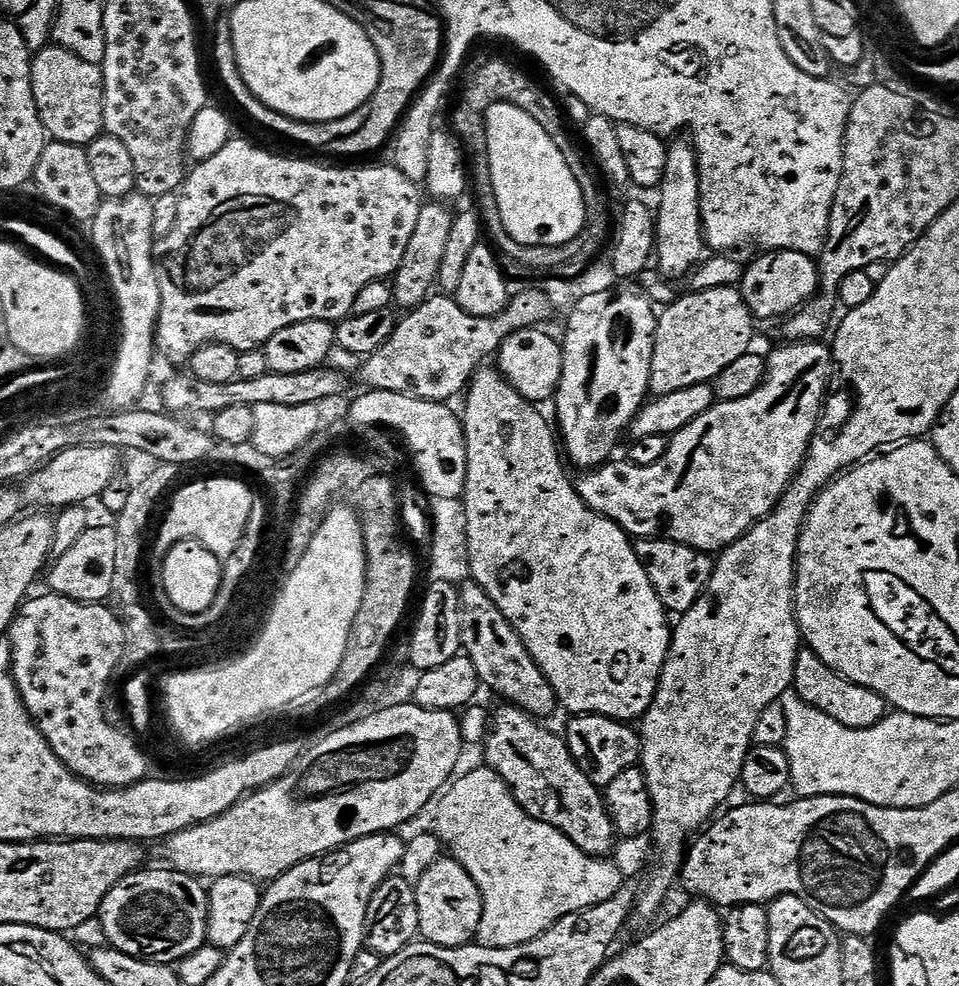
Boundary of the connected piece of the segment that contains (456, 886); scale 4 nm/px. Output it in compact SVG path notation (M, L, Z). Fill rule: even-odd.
M442 858L438 862L434 862L434 866L430 866L430 870L426 870L426 874L414 887L418 898L420 936L427 943L447 948L461 948L463 944L470 944L476 940L476 932L480 929L484 913L482 894L474 882L474 878L470 878L470 874L455 858Z

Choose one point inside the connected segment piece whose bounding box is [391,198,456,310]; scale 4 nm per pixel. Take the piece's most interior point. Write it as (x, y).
(417, 274)

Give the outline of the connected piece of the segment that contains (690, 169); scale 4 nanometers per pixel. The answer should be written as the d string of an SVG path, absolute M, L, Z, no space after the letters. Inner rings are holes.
M684 138L668 144L666 174L658 190L660 204L656 206L656 252L659 271L668 278L685 277L697 267L706 252L706 241L701 222L700 171L696 150Z

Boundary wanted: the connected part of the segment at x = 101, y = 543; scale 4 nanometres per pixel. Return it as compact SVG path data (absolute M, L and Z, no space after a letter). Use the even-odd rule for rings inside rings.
M88 527L86 534L82 534L82 538L78 538L78 542L66 550L66 554L55 557L56 565L47 569L48 584L52 587L49 589L57 596L65 596L83 604L107 601L116 591L116 573L121 563L120 549L115 527Z

